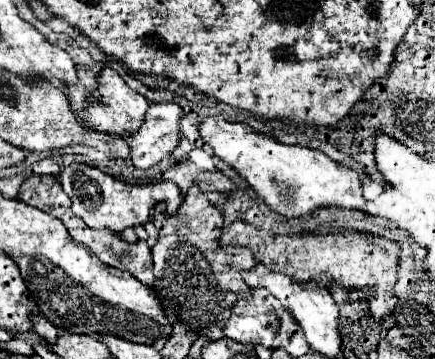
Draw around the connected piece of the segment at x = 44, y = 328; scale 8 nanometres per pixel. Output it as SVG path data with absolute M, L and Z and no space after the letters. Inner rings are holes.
M37 315L37 317L33 317L33 331L43 339L47 339L47 341L53 341L53 339L57 339L57 329L55 329L55 325L47 319L47 317L43 317L43 315Z

